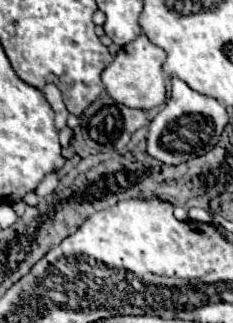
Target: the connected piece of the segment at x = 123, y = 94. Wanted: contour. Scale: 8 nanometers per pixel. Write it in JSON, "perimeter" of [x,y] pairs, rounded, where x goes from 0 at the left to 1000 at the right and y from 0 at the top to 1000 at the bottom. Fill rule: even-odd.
{"perimeter":[[[601,108],[592,121],[532,139],[489,189],[438,220],[438,257],[464,282],[464,294],[575,337],[652,337],[670,325],[695,325],[712,307],[712,269],[704,269],[704,226],[695,226],[695,189],[712,183],[712,164],[661,139],[627,108]]]}

